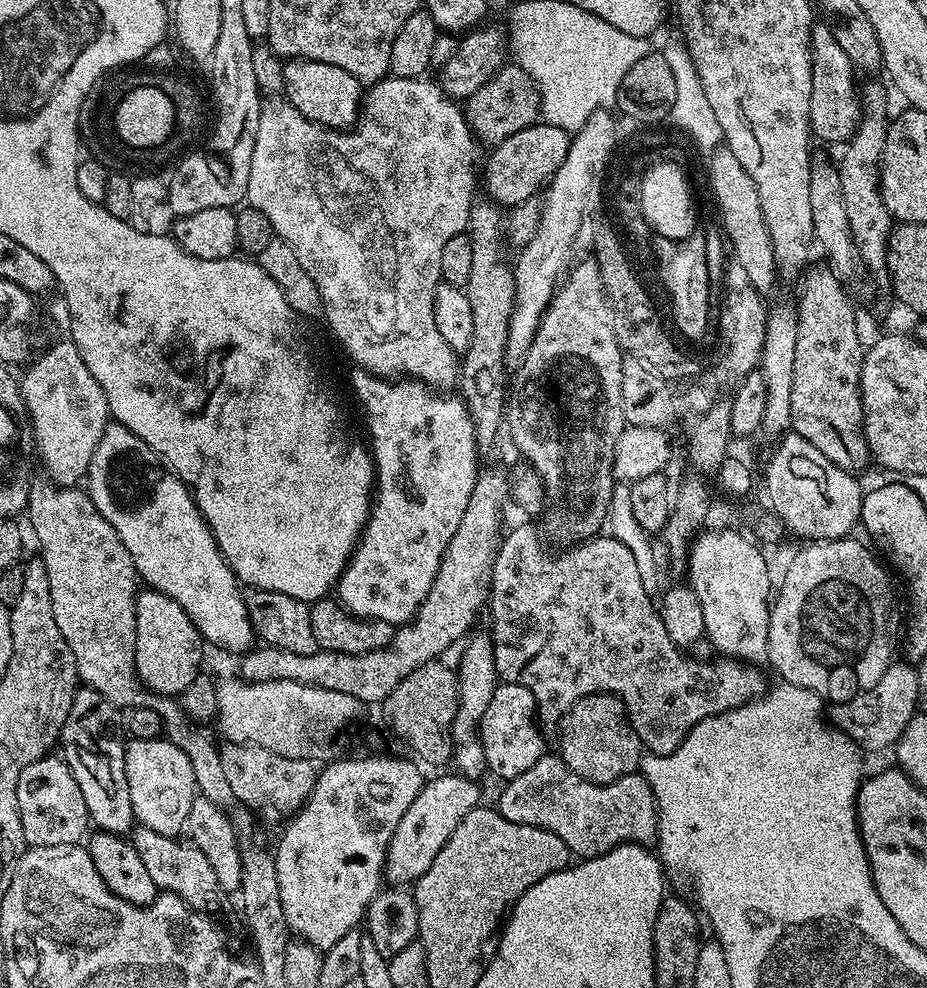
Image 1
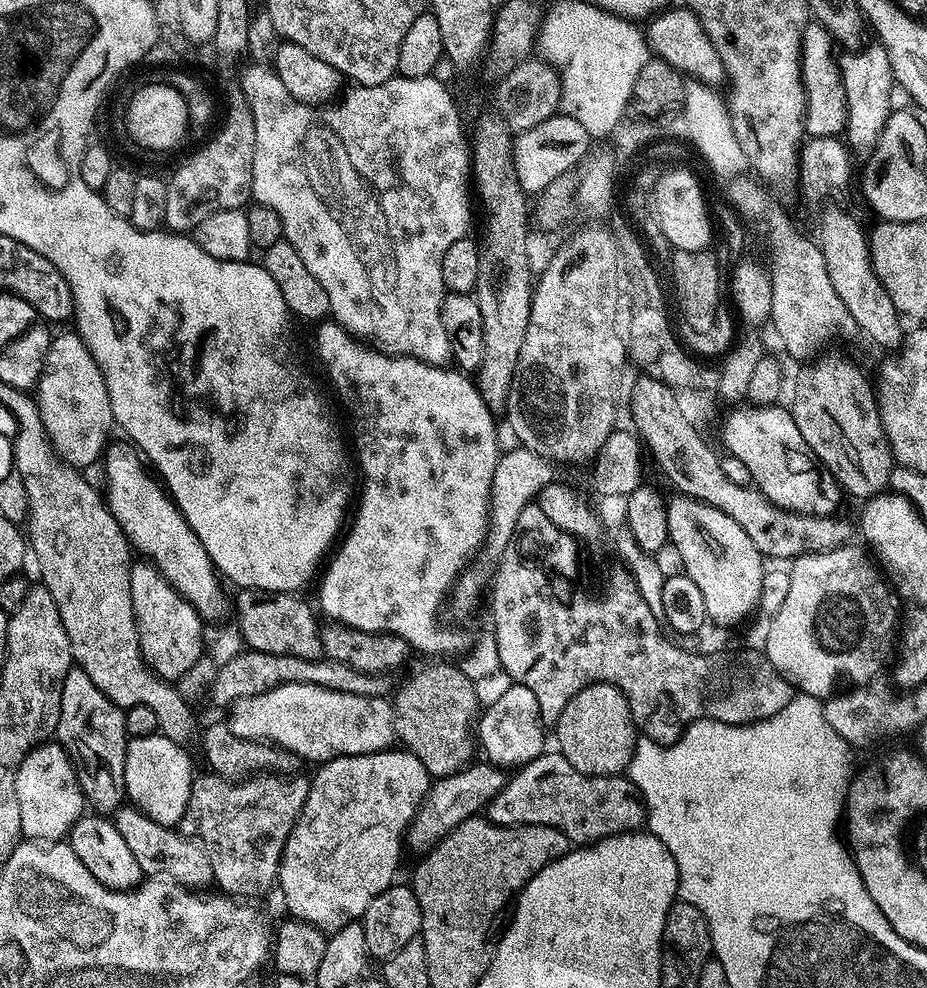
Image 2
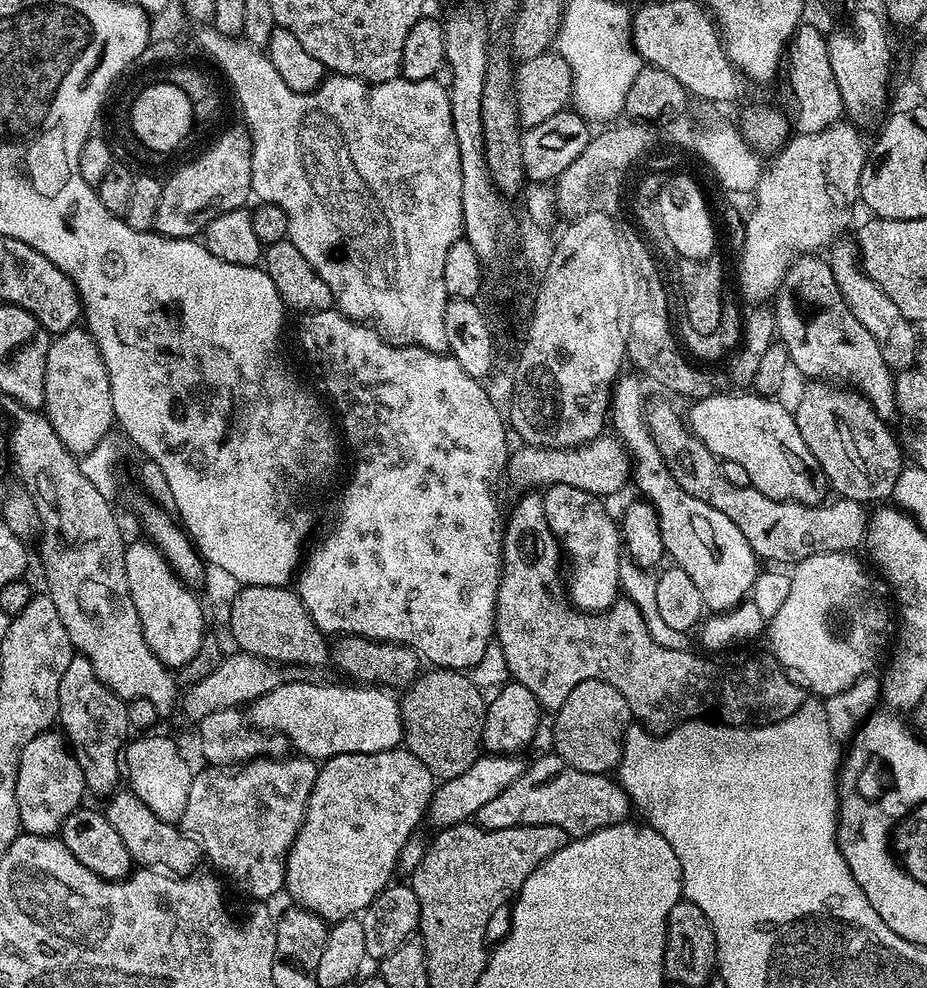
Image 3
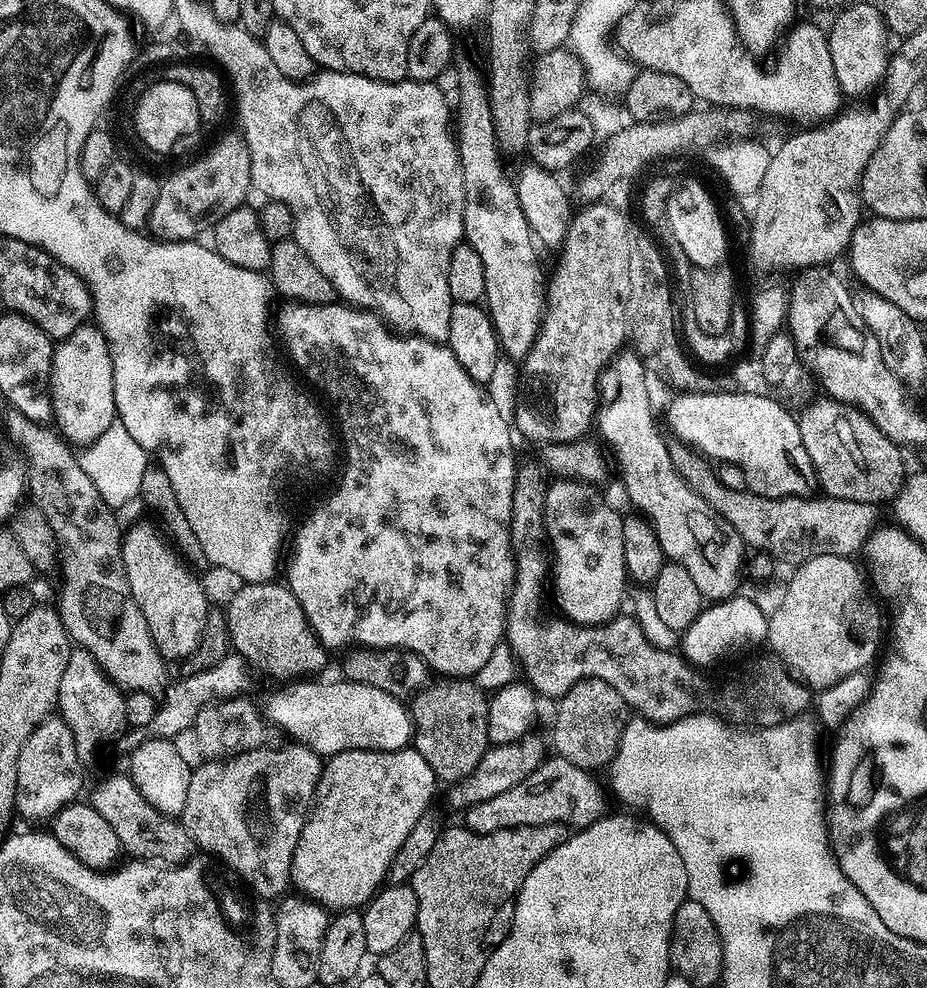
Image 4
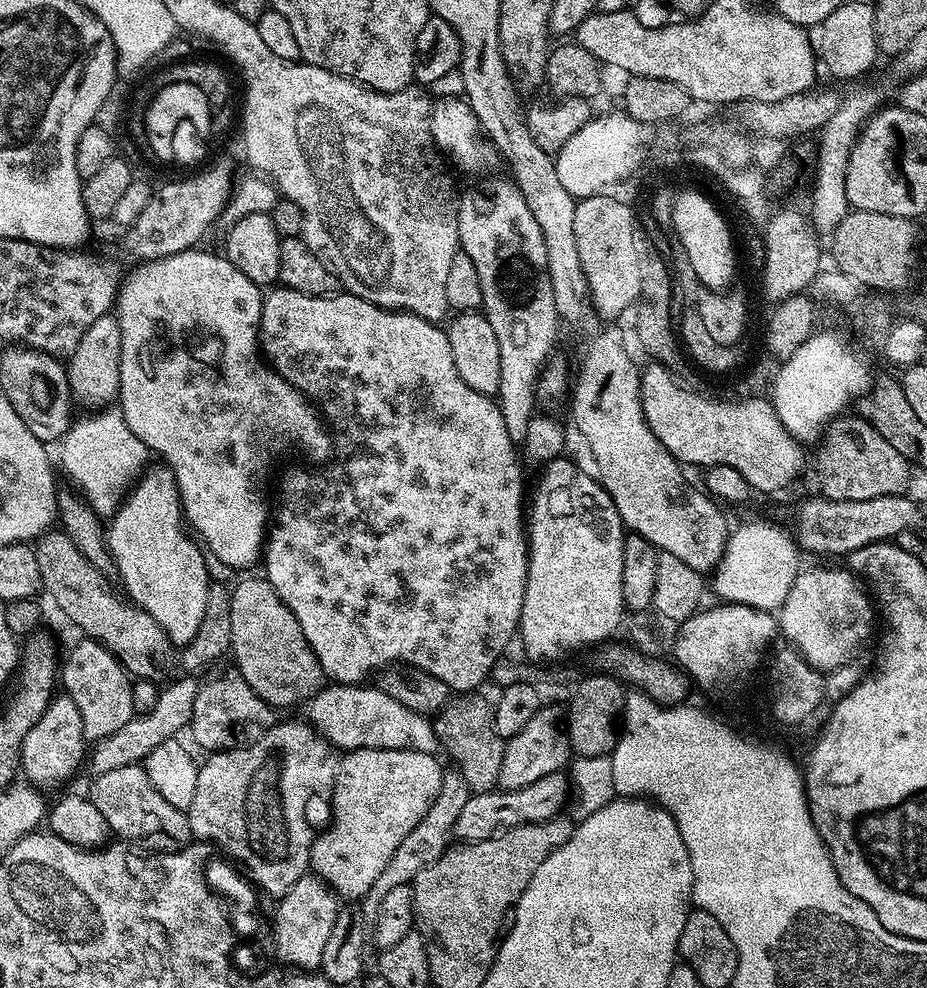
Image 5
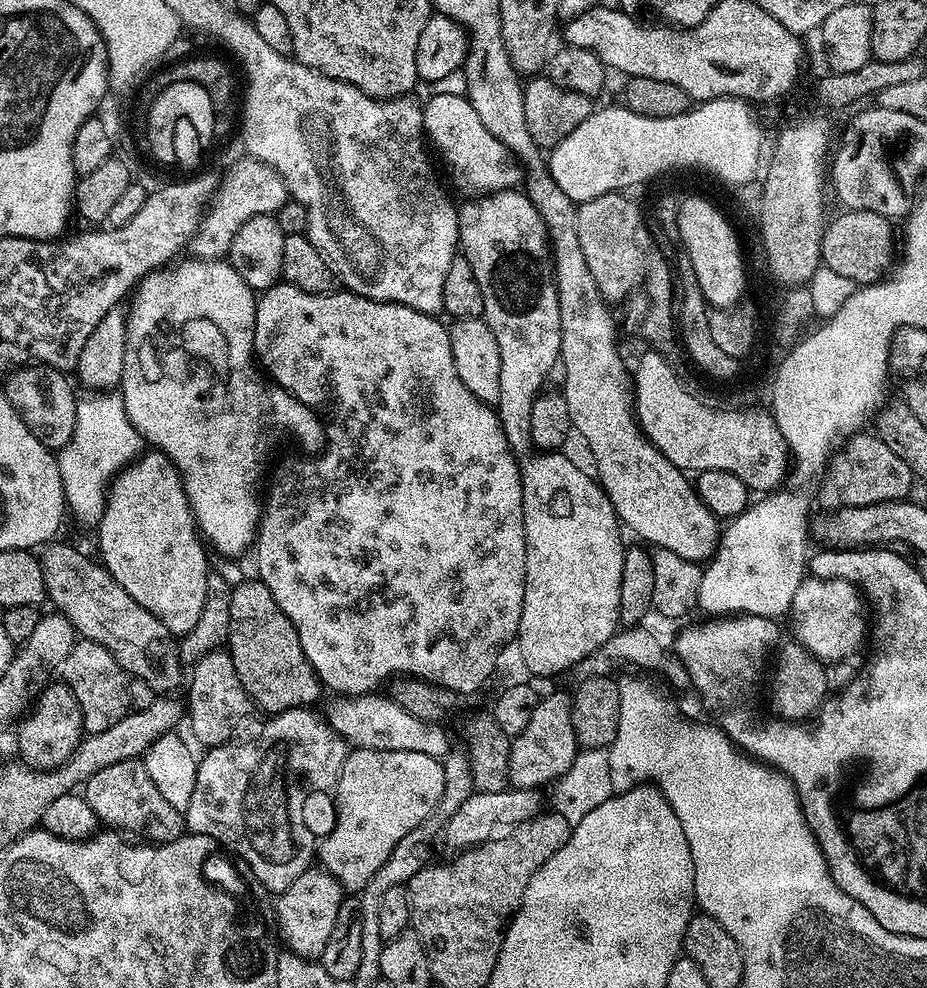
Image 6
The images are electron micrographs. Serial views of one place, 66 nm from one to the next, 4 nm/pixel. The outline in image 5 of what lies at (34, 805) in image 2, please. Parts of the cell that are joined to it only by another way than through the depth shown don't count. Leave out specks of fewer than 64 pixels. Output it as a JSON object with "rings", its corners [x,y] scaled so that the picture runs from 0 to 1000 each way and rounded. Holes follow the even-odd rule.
{"rings":[[[72,702],[57,703],[41,731],[32,735],[22,756],[25,788],[36,796],[52,800],[55,794],[65,794],[72,785],[80,784],[90,767],[92,770],[93,750],[88,739],[88,725]]]}

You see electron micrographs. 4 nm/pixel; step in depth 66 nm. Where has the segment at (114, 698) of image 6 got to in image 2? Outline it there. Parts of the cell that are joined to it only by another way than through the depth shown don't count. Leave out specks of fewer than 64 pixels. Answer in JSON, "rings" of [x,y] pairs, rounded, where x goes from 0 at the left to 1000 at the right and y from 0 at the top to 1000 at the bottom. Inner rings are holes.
{"rings":[[[84,674],[71,682],[67,694],[67,715],[59,748],[73,761],[91,809],[105,823],[121,824],[135,813],[134,764],[138,758],[139,743],[134,734],[135,718],[128,717]]]}

